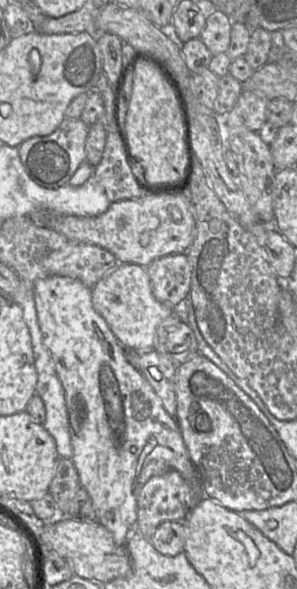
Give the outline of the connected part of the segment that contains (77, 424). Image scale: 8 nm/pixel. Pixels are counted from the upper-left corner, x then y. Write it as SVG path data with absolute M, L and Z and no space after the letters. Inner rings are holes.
M49 276L33 283L33 295L43 344L50 353L55 371L65 391L69 415L72 462L79 482L90 495L96 510L96 520L107 528L119 545L126 545L130 533L136 528L137 478L151 460L164 460L193 488L193 505L204 494L197 469L192 463L180 428L174 417L163 407L161 399L143 375L125 358L123 346L118 342L106 321L94 309L91 288L79 280L65 276Z

